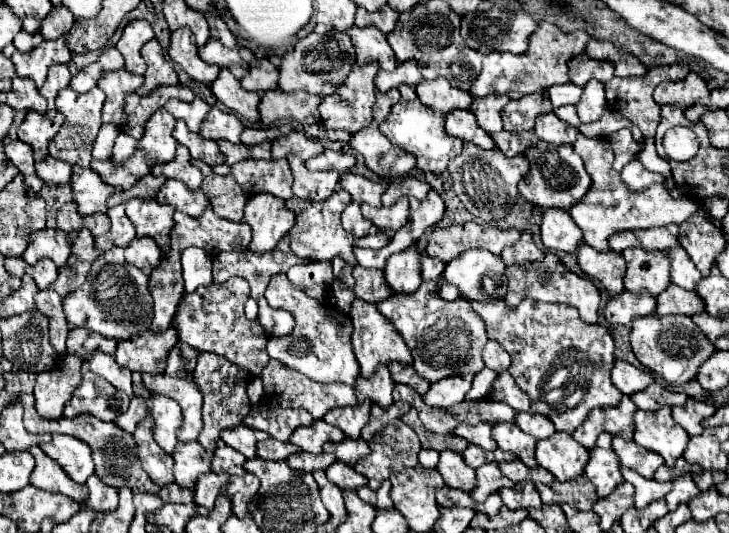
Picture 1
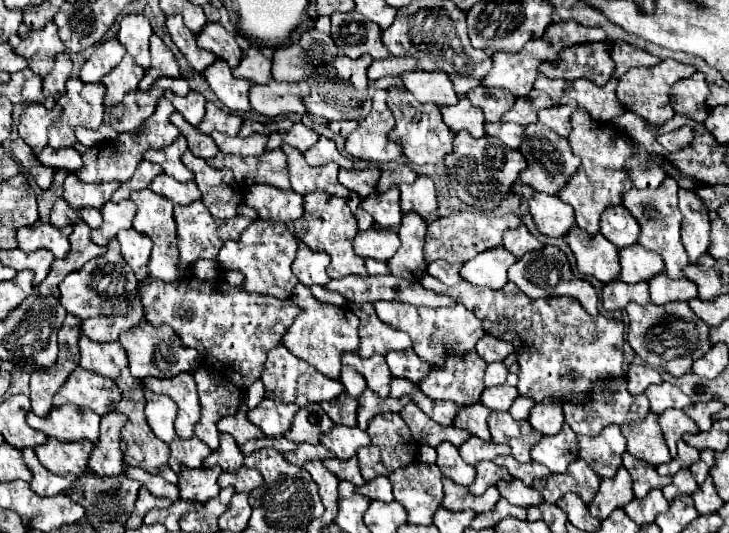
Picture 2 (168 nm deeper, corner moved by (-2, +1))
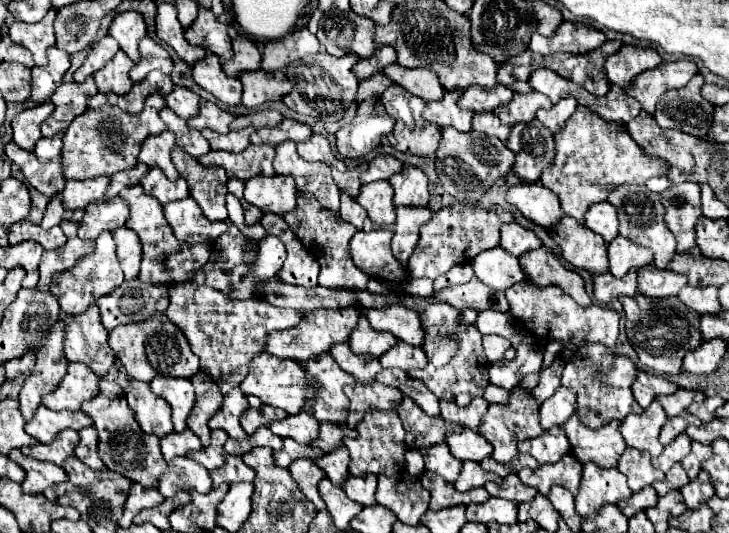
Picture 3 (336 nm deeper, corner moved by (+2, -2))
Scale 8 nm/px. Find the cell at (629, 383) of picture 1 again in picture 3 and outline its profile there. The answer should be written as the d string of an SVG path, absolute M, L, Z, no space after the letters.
M638 370L638 376L632 384L632 392L634 392L634 398L636 402L642 406L642 408L648 408L650 402L654 400L654 396L662 396L662 394L672 394L676 392L678 386L664 380L662 376L658 374L650 374L650 372L644 372L644 370Z

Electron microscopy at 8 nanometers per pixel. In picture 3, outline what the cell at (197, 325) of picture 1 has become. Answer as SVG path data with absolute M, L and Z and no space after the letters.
M194 282L172 284L168 288L168 310L164 312L172 324L176 324L186 340L190 342L192 352L200 358L202 372L208 372L218 382L224 394L224 406L212 416L210 430L224 430L230 438L244 440L246 432L240 426L240 416L248 408L248 400L234 378L244 378L248 374L250 362L258 352L266 350L266 336L272 330L294 328L300 324L302 314L292 308L278 308L264 300L232 300L222 292L216 292L208 286Z

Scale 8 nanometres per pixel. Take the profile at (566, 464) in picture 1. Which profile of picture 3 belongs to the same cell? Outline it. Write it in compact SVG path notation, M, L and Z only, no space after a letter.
M550 428L544 430L538 438L520 442L520 452L534 456L538 464L544 466L544 464L554 464L562 460L562 456L570 454L570 444L562 428Z

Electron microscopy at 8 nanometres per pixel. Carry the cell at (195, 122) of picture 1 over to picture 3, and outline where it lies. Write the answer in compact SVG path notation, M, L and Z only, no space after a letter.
M174 86L174 90L166 94L164 98L166 98L168 108L182 120L196 118L196 114L200 112L200 96L184 86Z

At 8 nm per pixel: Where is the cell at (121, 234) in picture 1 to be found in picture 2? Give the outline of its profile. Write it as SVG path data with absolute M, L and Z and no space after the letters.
M130 199L120 201L120 203L108 201L100 209L100 213L102 213L104 221L102 221L100 229L92 229L90 237L96 245L106 245L112 237L116 237L118 231L132 227L132 219L136 215L136 205Z

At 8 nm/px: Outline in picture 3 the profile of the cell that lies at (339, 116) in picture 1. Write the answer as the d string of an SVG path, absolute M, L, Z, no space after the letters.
M318 52L314 56L306 56L292 62L286 68L286 76L288 80L292 80L294 88L288 96L284 96L284 104L298 114L306 114L318 120L324 118L330 122L340 122L346 110L352 106L358 92L358 78L352 74L352 66L356 64L356 60L360 58L352 54L344 58L336 58L330 56L328 52Z

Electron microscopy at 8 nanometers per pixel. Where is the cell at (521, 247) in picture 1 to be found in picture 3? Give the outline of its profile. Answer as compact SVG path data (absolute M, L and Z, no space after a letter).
M516 222L502 224L500 232L502 232L500 246L506 252L510 252L512 256L520 256L520 254L524 254L528 250L536 250L536 248L542 246L542 242L536 238L536 234L532 230L526 230Z

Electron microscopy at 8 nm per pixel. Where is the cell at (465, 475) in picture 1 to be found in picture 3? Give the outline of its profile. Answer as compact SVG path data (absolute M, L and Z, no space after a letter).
M434 444L434 446L428 446L420 452L424 458L426 470L440 474L450 484L454 484L460 478L462 462L450 454L450 448L446 444Z

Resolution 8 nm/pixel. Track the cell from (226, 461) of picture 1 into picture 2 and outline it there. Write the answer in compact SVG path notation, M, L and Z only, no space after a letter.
M224 433L220 435L220 447L216 451L212 451L210 457L204 459L204 467L222 467L222 471L228 471L228 473L234 473L242 467L244 463L244 455L240 453L236 441L232 435Z

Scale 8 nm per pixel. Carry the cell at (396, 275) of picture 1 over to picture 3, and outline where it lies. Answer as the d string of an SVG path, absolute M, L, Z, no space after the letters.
M396 208L396 224L392 238L392 252L396 260L406 268L408 258L418 244L418 230L432 218L428 208Z

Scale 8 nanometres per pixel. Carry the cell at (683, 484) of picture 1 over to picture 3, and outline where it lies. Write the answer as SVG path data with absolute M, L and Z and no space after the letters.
M676 462L676 464L666 472L666 478L664 478L662 482L652 484L652 486L654 486L654 490L658 492L658 496L664 496L664 494L668 494L670 490L680 490L680 488L686 486L688 482L690 482L690 480L688 480L684 468Z

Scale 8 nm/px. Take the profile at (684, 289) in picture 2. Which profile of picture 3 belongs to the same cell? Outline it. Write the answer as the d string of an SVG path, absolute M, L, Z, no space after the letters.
M640 268L638 270L638 290L650 298L678 296L678 292L688 284L686 276L674 274L670 270Z

